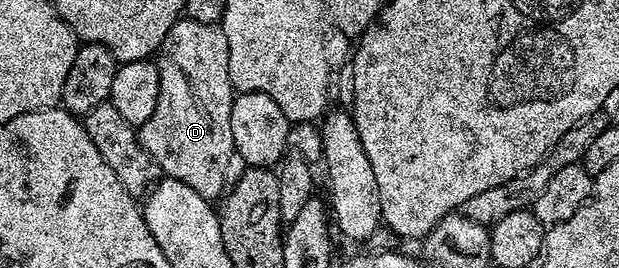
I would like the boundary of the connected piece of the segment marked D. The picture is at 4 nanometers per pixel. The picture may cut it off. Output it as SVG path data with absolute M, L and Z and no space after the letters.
M181 17L170 32L166 32L166 40L154 61L160 77L158 108L154 108L154 116L139 127L140 146L167 177L182 180L182 184L194 188L194 192L204 198L219 199L226 190L224 177L232 158L234 162L230 132L234 91L223 25L198 24L193 18Z

